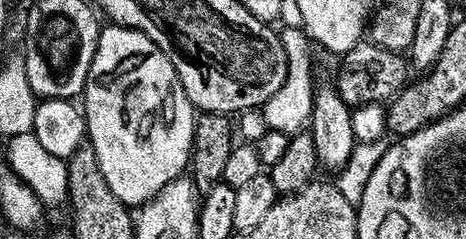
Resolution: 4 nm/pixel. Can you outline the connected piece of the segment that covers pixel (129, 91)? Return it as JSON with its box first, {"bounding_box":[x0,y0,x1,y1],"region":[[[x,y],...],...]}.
{"bounding_box":[83,23,195,207],"region":[[[109,23],[109,26],[106,24],[100,30],[98,46],[95,47],[94,59],[91,61],[90,71],[87,73],[84,83],[83,108],[85,110],[88,144],[93,146],[95,155],[99,159],[99,167],[103,171],[103,179],[107,179],[111,191],[115,191],[115,195],[124,205],[130,207],[144,205],[146,201],[149,201],[165,186],[166,182],[174,181],[176,177],[180,176],[184,172],[183,167],[186,168],[186,165],[190,162],[190,153],[193,150],[195,106],[191,104],[188,95],[185,93],[185,88],[181,86],[181,80],[171,63],[171,59],[146,33],[133,28],[132,25],[128,23]]]}

